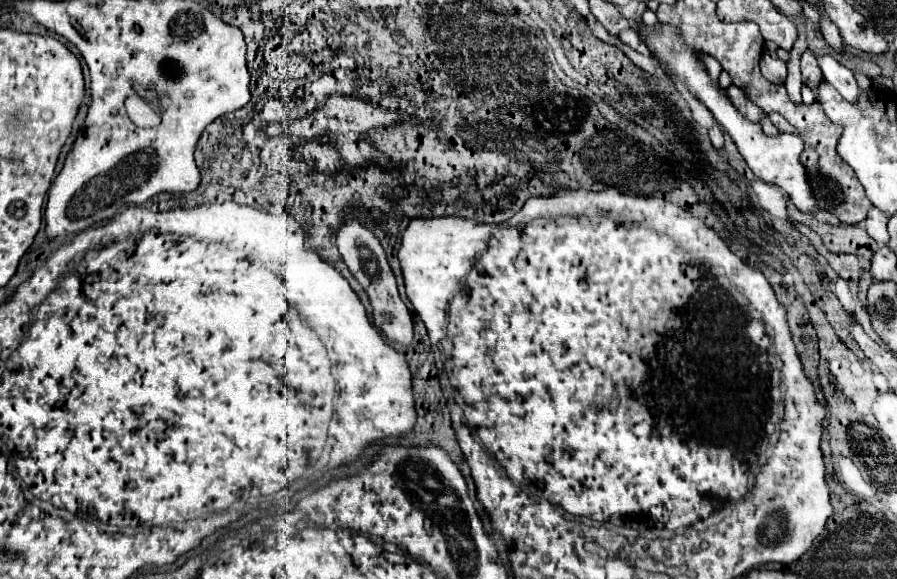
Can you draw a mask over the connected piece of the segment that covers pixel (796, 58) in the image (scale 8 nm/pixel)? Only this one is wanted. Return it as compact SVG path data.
M800 30L798 34L798 40L794 44L794 48L790 50L790 58L788 58L788 78L786 78L786 90L788 90L788 96L792 98L792 102L796 104L802 104L802 98L800 98L800 88L802 88L802 78L800 78L800 56L806 52L806 44L804 44L804 30Z

